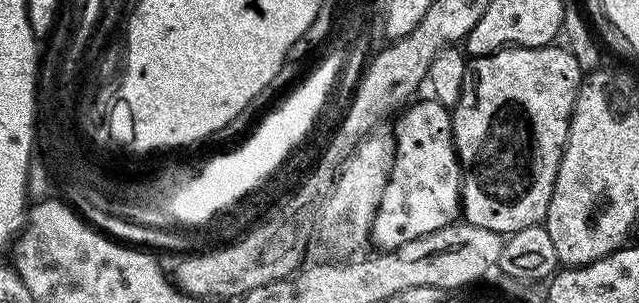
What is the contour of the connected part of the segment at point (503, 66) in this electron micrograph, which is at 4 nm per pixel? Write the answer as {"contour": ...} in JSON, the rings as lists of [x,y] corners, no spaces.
{"contour":[[[552,44],[541,48],[525,48],[512,46],[506,50],[496,50],[494,54],[475,56],[466,63],[466,74],[460,98],[451,110],[451,139],[455,142],[455,157],[459,160],[461,171],[461,218],[469,224],[477,224],[477,228],[489,228],[489,232],[497,232],[504,236],[516,234],[530,226],[540,225],[546,219],[549,200],[553,196],[553,184],[557,180],[559,165],[563,159],[563,150],[567,147],[567,133],[571,123],[571,113],[575,97],[579,91],[579,83],[585,74],[580,70],[577,60],[569,49],[562,45]]]}

